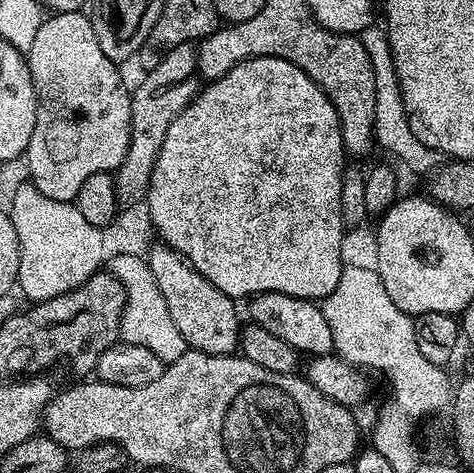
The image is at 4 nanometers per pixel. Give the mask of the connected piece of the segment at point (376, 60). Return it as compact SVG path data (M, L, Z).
M374 24L370 25L368 29L361 30L357 36L361 47L365 47L365 51L369 51L369 63L373 63L373 83L377 91L375 145L378 148L388 149L405 168L412 169L415 173L428 172L427 174L430 174L440 164L441 157L436 150L421 143L421 139L417 139L417 135L413 135L413 131L409 127L409 119L403 106L403 96L399 90L399 80L393 67L393 57L386 32L378 24Z

